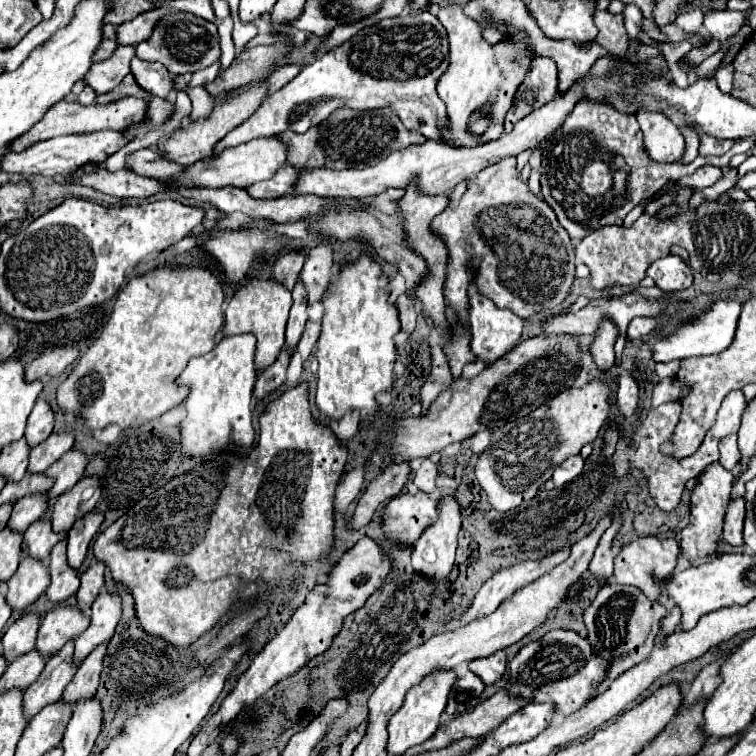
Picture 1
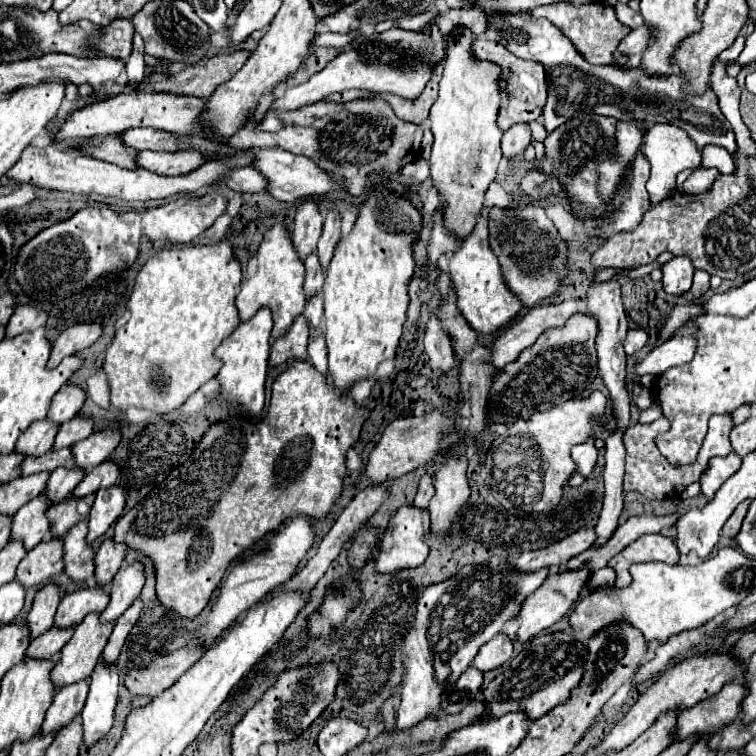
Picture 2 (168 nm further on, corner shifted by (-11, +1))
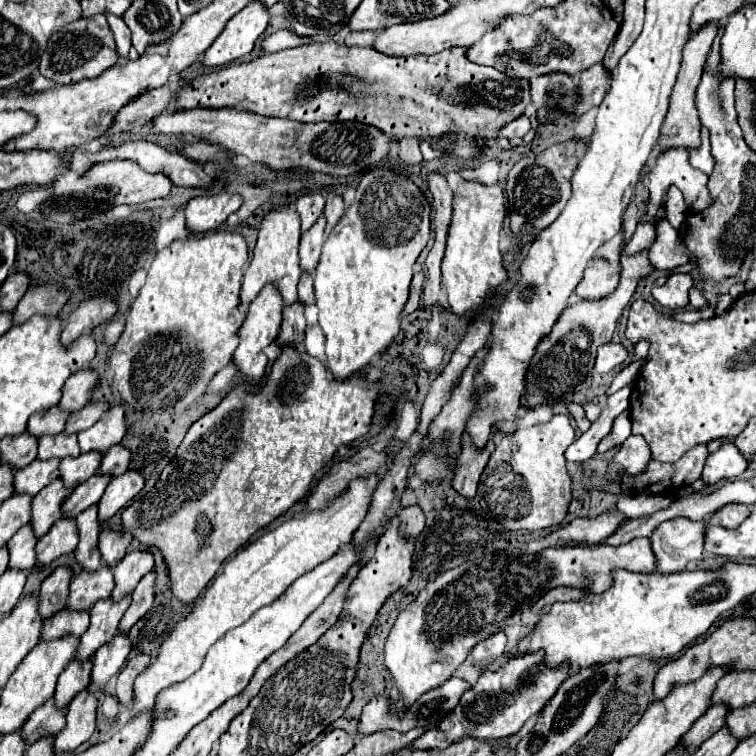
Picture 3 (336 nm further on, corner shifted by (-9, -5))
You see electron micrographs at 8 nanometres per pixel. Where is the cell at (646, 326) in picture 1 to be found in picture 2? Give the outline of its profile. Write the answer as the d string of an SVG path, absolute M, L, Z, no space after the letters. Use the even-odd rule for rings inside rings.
M641 327L631 329L631 331L627 333L625 341L623 341L625 353L627 353L627 355L633 355L635 351L639 351L639 349L647 343L647 339L649 339L649 335L647 335L647 331L645 331L645 329L641 329Z

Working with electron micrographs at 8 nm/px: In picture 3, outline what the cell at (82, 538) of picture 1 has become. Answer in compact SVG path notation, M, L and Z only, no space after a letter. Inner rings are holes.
M125 471L119 477L113 477L99 501L99 521L107 521L119 509L127 507L129 501L143 489L145 477L139 471Z

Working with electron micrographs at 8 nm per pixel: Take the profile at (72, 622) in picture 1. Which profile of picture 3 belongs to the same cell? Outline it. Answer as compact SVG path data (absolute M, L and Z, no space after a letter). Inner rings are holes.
M101 563L95 571L81 571L71 581L71 593L67 607L69 609L91 609L99 599L111 597L113 591L113 573L109 565Z

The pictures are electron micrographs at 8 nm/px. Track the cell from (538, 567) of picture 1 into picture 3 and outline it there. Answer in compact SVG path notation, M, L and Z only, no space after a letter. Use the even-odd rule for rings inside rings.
M619 511L601 513L599 517L587 517L587 519L573 519L571 523L563 525L561 529L549 533L547 537L541 537L537 541L531 541L527 545L529 553L537 553L545 547L573 547L573 545L597 545L603 543L609 535L617 531L621 523L625 523L627 517Z

